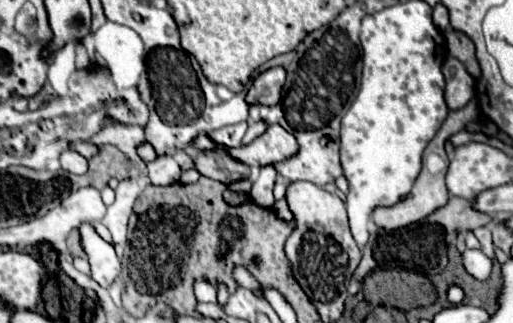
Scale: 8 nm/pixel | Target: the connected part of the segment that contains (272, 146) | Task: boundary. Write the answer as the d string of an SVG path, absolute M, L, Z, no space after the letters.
M271 124L261 136L257 136L253 142L249 142L245 146L239 146L239 148L223 146L223 150L231 158L235 158L251 168L261 168L265 164L277 164L279 160L293 156L295 148L297 148L295 138L279 124Z

